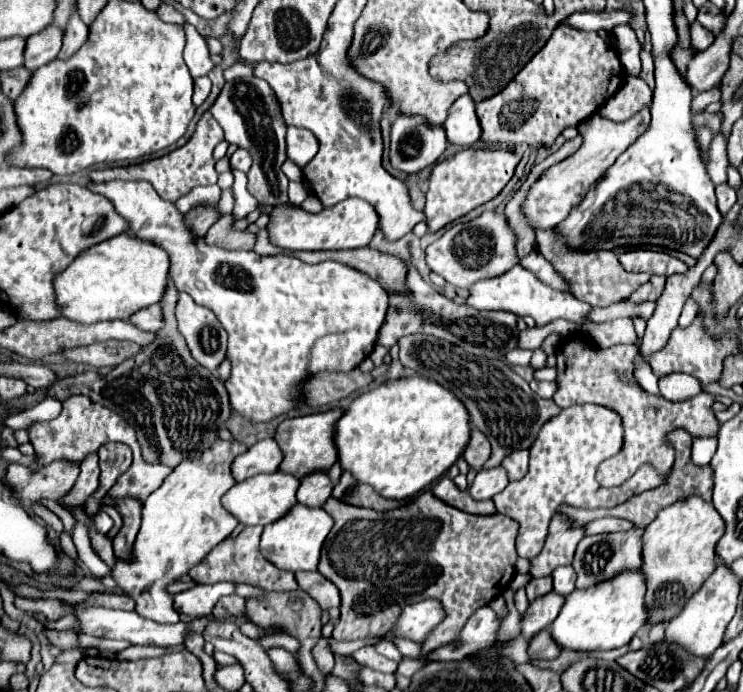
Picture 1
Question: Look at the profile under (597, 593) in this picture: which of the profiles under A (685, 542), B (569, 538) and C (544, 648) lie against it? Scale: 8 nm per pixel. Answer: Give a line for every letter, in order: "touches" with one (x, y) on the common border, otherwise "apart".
A: touches (643, 599)
B: apart
C: touches (553, 639)

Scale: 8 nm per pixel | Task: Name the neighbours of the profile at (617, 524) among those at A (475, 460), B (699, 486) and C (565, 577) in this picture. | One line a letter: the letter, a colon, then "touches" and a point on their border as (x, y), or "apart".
A: apart
B: touches (625, 519)
C: apart

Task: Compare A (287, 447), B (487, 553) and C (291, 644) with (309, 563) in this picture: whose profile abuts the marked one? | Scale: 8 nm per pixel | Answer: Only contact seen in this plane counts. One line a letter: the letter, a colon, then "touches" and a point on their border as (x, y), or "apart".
A: apart
B: touches (326, 536)
C: apart

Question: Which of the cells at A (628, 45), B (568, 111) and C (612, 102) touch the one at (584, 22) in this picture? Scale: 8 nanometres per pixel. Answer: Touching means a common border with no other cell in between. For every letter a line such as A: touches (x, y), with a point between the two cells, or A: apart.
A: touches (617, 25)
B: touches (579, 29)
C: apart

